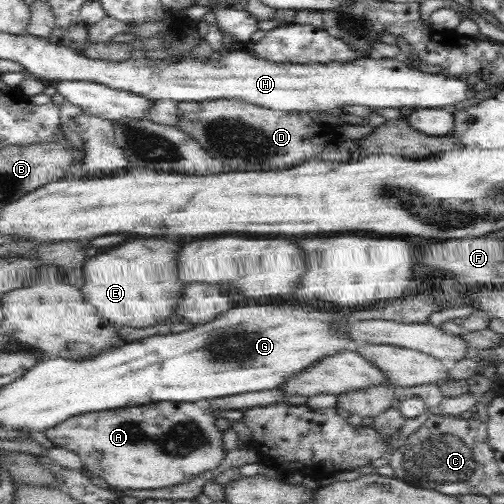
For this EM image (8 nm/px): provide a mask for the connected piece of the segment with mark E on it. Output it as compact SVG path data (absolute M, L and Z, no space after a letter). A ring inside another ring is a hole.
M134 240L86 257L82 266L84 284L79 288L85 303L116 330L123 326L148 328L165 322L185 287L178 279L176 258L180 248L181 244L168 240Z

